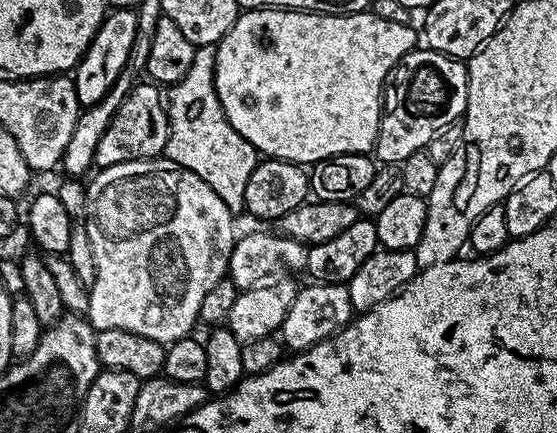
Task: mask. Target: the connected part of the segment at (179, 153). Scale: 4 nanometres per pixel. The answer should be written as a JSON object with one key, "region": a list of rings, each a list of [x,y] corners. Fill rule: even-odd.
{"region":[[[201,44],[194,54],[194,62],[190,62],[190,70],[186,70],[186,78],[171,85],[166,92],[168,109],[168,146],[167,159],[178,166],[198,174],[222,202],[234,214],[245,211],[246,182],[250,182],[250,174],[256,169],[258,153],[256,148],[226,118],[222,106],[218,102],[218,94],[214,86],[214,70],[216,69],[216,50],[213,45]]]}

